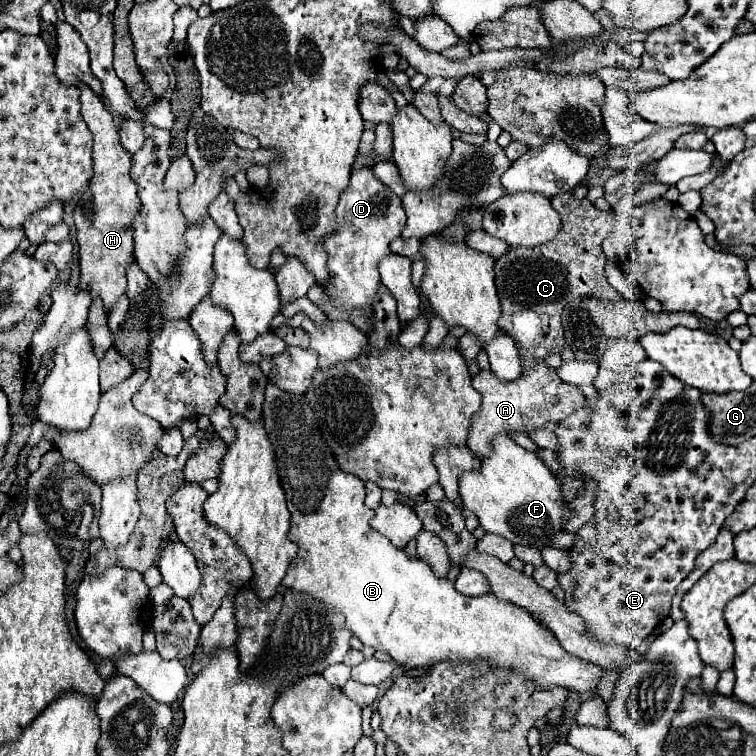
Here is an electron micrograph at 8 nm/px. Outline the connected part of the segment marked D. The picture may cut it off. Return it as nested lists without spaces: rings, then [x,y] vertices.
[[[361,167],[351,173],[351,183],[337,205],[339,229],[325,239],[331,285],[325,285],[323,289],[331,297],[331,303],[323,307],[323,313],[329,319],[347,319],[351,309],[373,305],[379,287],[379,259],[391,253],[389,243],[401,235],[405,221],[401,197],[389,191],[389,187],[375,177],[371,167]]]

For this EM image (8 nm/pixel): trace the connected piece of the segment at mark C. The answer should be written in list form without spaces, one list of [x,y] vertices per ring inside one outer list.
[[[573,193],[555,195],[551,203],[561,215],[557,237],[539,247],[509,247],[507,255],[495,261],[495,285],[501,301],[497,325],[517,341],[523,357],[523,371],[529,369],[533,359],[543,359],[547,353],[561,353],[565,347],[561,311],[567,301],[575,297],[621,299],[603,273],[607,257],[601,243],[613,229],[613,213],[595,209],[587,199],[575,199]]]

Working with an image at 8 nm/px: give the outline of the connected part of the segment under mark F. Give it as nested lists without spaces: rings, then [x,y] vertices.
[[[507,435],[493,439],[491,455],[481,461],[477,471],[461,473],[459,495],[463,507],[477,515],[485,531],[505,537],[511,543],[551,539],[571,515],[567,503],[561,499],[557,477],[543,465],[537,453],[519,447]]]

